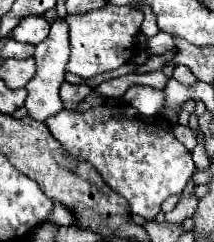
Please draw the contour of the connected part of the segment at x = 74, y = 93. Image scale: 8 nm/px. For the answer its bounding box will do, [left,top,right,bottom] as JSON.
[61,83,91,109]

